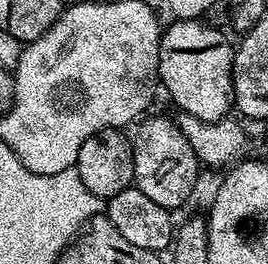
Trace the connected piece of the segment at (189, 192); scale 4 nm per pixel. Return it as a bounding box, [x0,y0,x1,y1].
[132,115,200,211]

